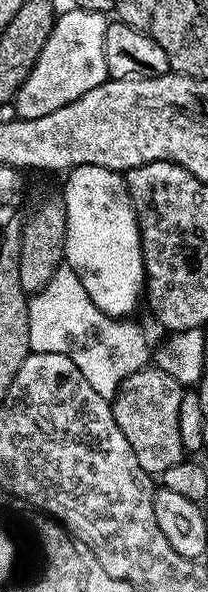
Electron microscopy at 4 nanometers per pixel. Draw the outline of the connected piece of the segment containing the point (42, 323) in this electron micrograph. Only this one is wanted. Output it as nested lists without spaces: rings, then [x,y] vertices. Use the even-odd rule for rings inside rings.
[[[71,270],[56,272],[45,288],[29,299],[28,313],[32,351],[66,354],[66,358],[82,370],[82,378],[86,378],[104,400],[111,401],[130,374],[149,367],[150,350],[148,354],[148,340],[143,330],[131,324],[131,319],[108,316],[98,310]]]

